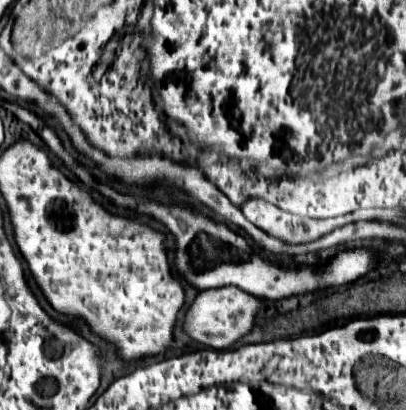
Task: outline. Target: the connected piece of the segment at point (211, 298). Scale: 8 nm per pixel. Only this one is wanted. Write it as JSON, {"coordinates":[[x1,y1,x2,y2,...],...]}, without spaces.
{"coordinates":[[227,285,227,287,217,287,217,289,207,289,203,293,199,293,199,297,195,299,195,303,191,305,191,309,187,311,185,317,185,331,199,343,213,347,213,349,229,349,235,341,239,341,241,337,245,337,251,329,253,329,253,321,261,309,261,301,235,287,235,285]]}

